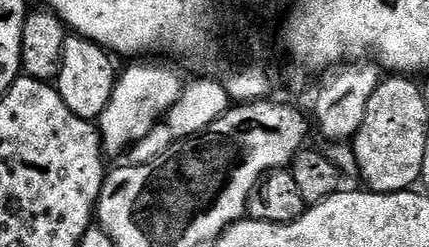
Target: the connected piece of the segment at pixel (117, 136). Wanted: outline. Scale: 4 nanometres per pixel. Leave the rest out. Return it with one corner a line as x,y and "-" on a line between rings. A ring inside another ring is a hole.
133,63
126,73
122,72
117,79
117,86
113,88
111,95
111,103
107,103
107,107
103,111
103,115
99,119
99,132
101,135
101,148
106,158
113,159
132,149
135,143
139,143
139,139
143,139
143,135
147,135
147,131
151,131
166,116
169,108
179,99
183,88
183,80
169,65
141,65
145,63

